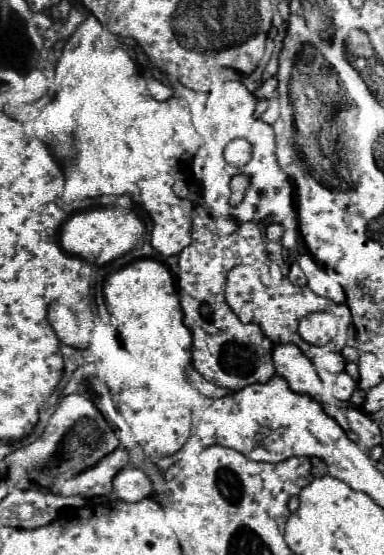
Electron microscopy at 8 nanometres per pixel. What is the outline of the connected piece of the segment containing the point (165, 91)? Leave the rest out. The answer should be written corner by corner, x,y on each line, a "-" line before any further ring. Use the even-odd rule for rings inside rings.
147,80
147,88
155,100
169,100
173,96
173,88
167,84
161,84
159,80

